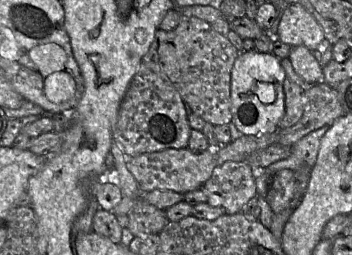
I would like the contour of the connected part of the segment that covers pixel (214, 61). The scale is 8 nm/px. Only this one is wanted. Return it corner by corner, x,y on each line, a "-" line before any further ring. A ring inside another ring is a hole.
182,16
178,26
171,31
158,29
154,40
142,59
142,63
167,80
180,94
192,112
214,126
232,122
230,79
233,64
239,51
226,36
215,31
211,23
194,16

